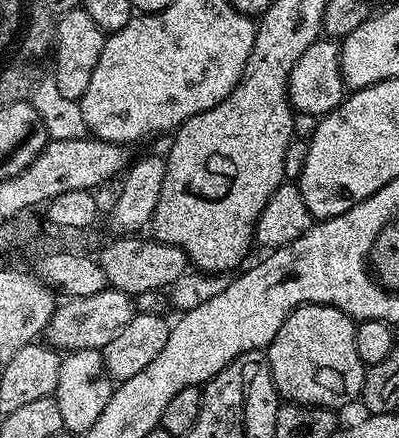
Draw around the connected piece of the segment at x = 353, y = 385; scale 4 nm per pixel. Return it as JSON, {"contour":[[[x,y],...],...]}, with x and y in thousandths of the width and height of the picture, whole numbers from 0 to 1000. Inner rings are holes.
{"contour":[[[772,692],[742,705],[694,751],[689,774],[664,797],[674,842],[702,904],[734,920],[762,920],[787,929],[852,934],[897,913],[910,900],[910,858],[915,833],[895,815],[895,785],[885,781],[892,731],[867,719],[855,705],[815,692]]]}

